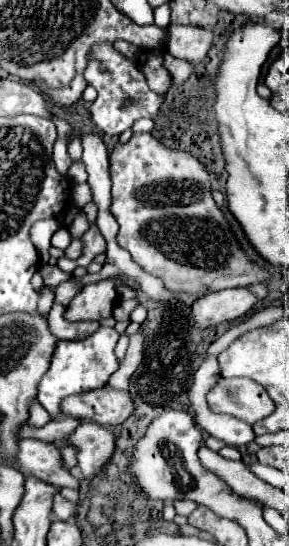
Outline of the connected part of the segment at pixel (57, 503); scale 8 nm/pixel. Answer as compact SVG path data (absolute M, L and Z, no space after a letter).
M55 493L55 501L53 501L53 515L55 515L57 519L65 521L65 519L69 519L71 515L75 515L75 505L69 503L69 501L65 501L59 493Z

